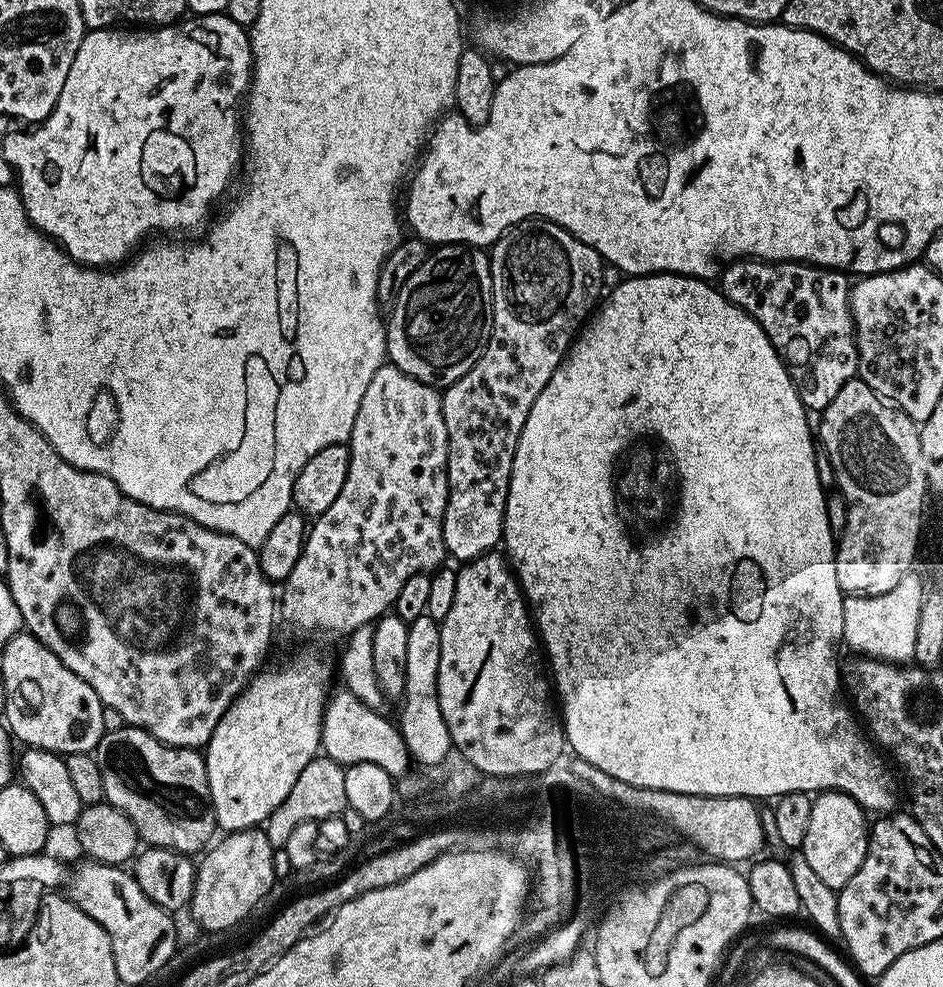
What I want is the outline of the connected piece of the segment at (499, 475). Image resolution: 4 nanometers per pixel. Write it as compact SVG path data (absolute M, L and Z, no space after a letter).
M530 219L516 224L513 228L502 233L495 244L490 248L492 262L492 329L488 339L488 349L474 362L474 366L458 382L454 382L448 388L443 389L440 401L442 402L442 418L446 418L446 434L448 435L448 501L446 502L446 514L442 522L442 538L444 539L444 551L449 557L452 556L459 562L476 560L493 551L501 543L504 535L504 511L506 510L506 494L510 482L510 470L514 466L514 450L518 446L518 438L522 434L522 426L526 426L526 418L530 414L530 406L542 390L546 390L546 382L558 370L558 366L564 360L572 341L576 339L582 325L589 319L590 313L597 307L601 299L600 287L604 284L604 268L606 262L596 253L595 248L586 246L574 234L567 232L562 226L558 226L549 220Z

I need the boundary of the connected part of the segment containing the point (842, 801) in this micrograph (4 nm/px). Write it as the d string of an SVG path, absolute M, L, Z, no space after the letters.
M822 792L812 801L810 823L806 829L806 838L802 855L806 862L826 886L834 889L846 888L856 879L858 870L866 858L870 820L864 807L850 794L845 792Z

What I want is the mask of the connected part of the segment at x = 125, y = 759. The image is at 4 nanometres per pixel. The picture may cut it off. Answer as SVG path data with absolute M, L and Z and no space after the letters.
M125 726L122 730L105 732L104 737L96 743L94 755L98 762L98 771L102 774L104 800L122 810L122 814L126 814L126 818L134 822L136 832L145 845L196 854L217 835L204 757L197 749L170 746L154 738L146 730Z

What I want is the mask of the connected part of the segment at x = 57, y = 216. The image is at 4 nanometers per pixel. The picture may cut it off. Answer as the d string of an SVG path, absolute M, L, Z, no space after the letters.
M224 12L193 15L181 19L177 24L152 26L147 30L113 26L85 31L78 46L78 54L74 54L74 62L70 62L70 74L66 74L66 83L62 85L62 94L58 94L54 110L31 129L29 136L8 136L4 140L4 156L9 166L16 171L14 184L24 203L28 221L63 248L64 253L77 264L102 269L125 263L145 243L143 240L151 232L203 233L210 223L208 207L223 194L224 184L230 183L236 171L242 168L242 153L246 148L242 139L242 101L251 83L252 47L248 41L248 32Z

